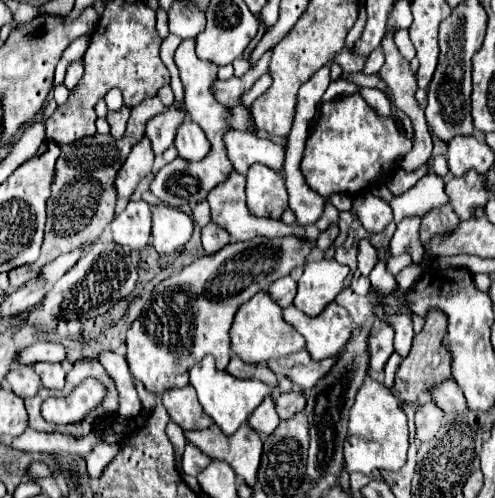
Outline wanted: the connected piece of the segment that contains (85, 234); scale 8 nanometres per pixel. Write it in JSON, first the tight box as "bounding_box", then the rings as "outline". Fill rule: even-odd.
{"bounding_box":[8,96,164,288],"outline":[[[156,96],[148,98],[140,102],[136,108],[132,108],[126,132],[120,140],[112,138],[110,134],[94,134],[90,138],[86,136],[84,140],[72,142],[70,148],[66,146],[60,148],[62,154],[60,154],[60,160],[56,160],[52,196],[48,198],[48,204],[46,204],[48,220],[46,220],[40,258],[34,264],[26,264],[22,268],[14,268],[8,272],[12,288],[20,288],[26,282],[34,280],[38,272],[42,270],[42,266],[56,260],[58,256],[74,252],[74,250],[86,250],[100,238],[100,234],[112,222],[116,214],[116,198],[118,198],[116,186],[114,186],[116,174],[122,168],[132,146],[138,140],[142,140],[146,122],[160,112],[164,112],[164,104],[160,102],[160,98]]]}

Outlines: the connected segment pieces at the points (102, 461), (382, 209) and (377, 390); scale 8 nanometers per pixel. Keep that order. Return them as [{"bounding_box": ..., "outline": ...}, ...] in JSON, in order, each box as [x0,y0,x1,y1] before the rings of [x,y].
[{"bounding_box":[86,444,118,478],"outline":[[[98,444],[92,454],[86,458],[86,464],[88,464],[88,474],[92,478],[96,478],[118,454],[118,448],[114,446],[108,446],[108,444]]]},{"bounding_box":[352,194,392,232],"outline":[[[362,194],[352,200],[352,210],[366,232],[382,232],[392,222],[392,208],[374,194]]]},{"bounding_box":[344,378,408,474],"outline":[[[368,378],[356,394],[350,410],[350,430],[344,442],[344,458],[348,472],[370,474],[372,470],[400,470],[408,454],[408,424],[398,398],[390,388]]]}]

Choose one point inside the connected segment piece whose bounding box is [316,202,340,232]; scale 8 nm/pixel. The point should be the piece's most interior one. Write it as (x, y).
(331, 215)

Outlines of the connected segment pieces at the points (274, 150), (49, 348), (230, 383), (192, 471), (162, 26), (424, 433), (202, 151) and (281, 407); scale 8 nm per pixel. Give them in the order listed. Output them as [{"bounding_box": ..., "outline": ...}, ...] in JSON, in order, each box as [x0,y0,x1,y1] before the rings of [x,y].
[{"bounding_box":[224,130,284,174],"outline":[[[232,130],[224,136],[227,154],[234,166],[234,170],[240,174],[246,174],[248,168],[256,162],[266,164],[268,168],[276,172],[284,172],[284,146],[278,146],[270,140],[262,140],[256,134]]]},{"bounding_box":[18,340,66,364],"outline":[[[38,340],[32,346],[24,348],[18,356],[18,362],[22,364],[36,364],[36,362],[64,362],[66,360],[66,348],[56,342],[44,342]]]},{"bounding_box":[190,356,272,434],"outline":[[[204,356],[190,368],[190,384],[196,388],[204,412],[222,428],[224,434],[234,434],[260,406],[260,402],[272,392],[270,386],[260,380],[240,380],[226,370],[218,370],[214,364],[214,356]]]},{"bounding_box":[184,442,212,476],"outline":[[[186,442],[186,450],[184,450],[184,472],[186,474],[198,476],[210,462],[212,462],[210,456],[204,456],[204,452],[200,452],[198,448]]]},{"bounding_box":[156,8,168,38],"outline":[[[158,8],[156,11],[156,30],[160,34],[160,38],[168,38],[168,14],[162,8]]]},{"bounding_box":[416,402,444,442],"outline":[[[434,402],[420,406],[416,412],[416,438],[420,442],[432,440],[440,430],[442,418],[444,418],[444,412]]]},{"bounding_box":[174,118,210,162],"outline":[[[186,118],[180,124],[180,128],[176,132],[174,146],[178,150],[178,156],[184,160],[190,160],[190,162],[202,160],[210,150],[210,142],[204,136],[204,130],[198,124],[194,124],[190,118]]]},{"bounding_box":[276,392,304,420],"outline":[[[288,392],[288,394],[280,394],[276,398],[276,410],[278,410],[278,416],[282,420],[288,420],[292,418],[296,412],[302,412],[304,410],[304,396],[298,394],[298,392]]]}]

